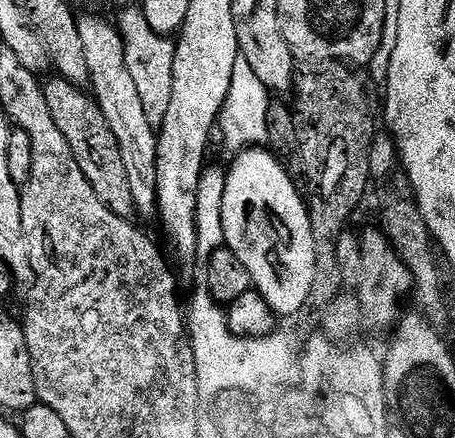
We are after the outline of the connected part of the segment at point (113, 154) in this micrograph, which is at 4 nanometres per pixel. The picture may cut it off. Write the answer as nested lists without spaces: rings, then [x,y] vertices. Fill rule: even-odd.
[[[53,76],[49,83],[45,82],[43,91],[47,112],[51,114],[51,120],[55,120],[55,128],[59,128],[63,140],[67,140],[73,162],[95,196],[118,216],[124,215],[124,210],[132,211],[134,204],[127,184],[127,168],[123,168],[123,156],[119,152],[117,141],[96,101],[84,89],[60,76]]]

